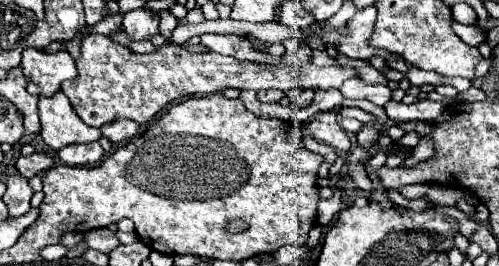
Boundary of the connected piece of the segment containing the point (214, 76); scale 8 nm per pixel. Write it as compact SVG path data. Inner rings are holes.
M89 35L81 41L81 55L75 61L79 75L67 83L63 83L61 91L69 97L75 113L83 123L91 127L103 127L105 123L115 121L117 117L133 119L139 125L151 121L165 105L173 103L179 97L189 95L211 95L219 93L227 87L235 89L281 89L289 91L293 87L303 89L329 89L339 87L345 79L355 77L355 67L317 67L307 63L301 69L285 69L285 67L261 67L259 63L237 61L233 57L225 57L219 53L195 55L185 47L175 43L165 43L157 47L153 53L137 55L127 47L111 41L107 35Z

